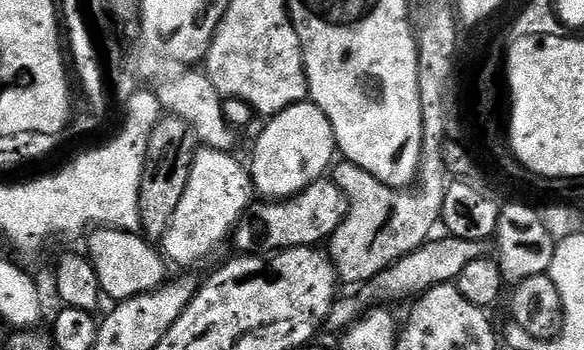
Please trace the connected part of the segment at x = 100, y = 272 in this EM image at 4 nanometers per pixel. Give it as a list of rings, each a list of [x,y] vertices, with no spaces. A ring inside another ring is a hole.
[[[96,227],[86,240],[85,252],[92,266],[97,270],[97,282],[101,286],[104,297],[112,296],[112,301],[128,300],[134,296],[152,292],[154,288],[161,287],[168,279],[168,265],[160,249],[138,231]]]

